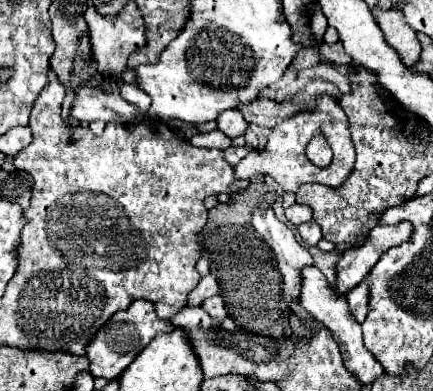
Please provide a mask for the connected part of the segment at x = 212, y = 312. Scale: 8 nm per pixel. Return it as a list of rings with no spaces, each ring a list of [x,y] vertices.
[[[213,296],[213,298],[207,298],[201,308],[217,322],[223,322],[227,318],[227,310],[225,310],[225,304],[223,304],[223,298],[221,296]]]

